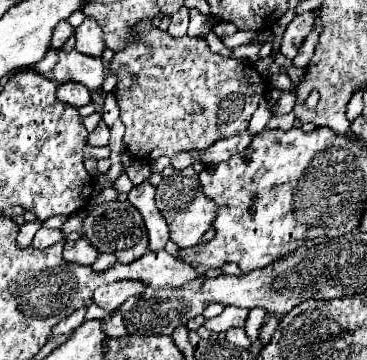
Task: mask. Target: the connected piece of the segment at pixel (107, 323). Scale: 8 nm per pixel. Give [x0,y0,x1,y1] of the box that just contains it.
[104,314,128,338]

